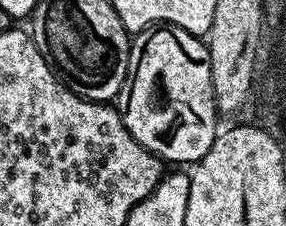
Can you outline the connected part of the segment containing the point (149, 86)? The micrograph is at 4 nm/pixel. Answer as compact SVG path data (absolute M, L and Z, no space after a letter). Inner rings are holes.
M159 23L136 32L129 44L129 72L119 110L131 137L152 155L177 163L173 165L196 165L219 134L208 46L173 23Z

